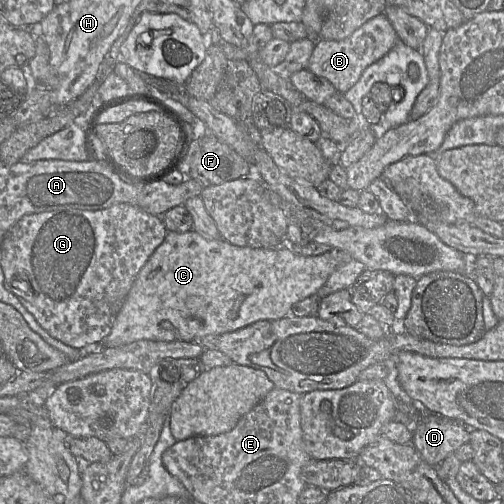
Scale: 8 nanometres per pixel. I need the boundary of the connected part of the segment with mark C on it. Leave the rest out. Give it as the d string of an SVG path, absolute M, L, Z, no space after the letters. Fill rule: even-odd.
M191 230L191 231L185 232L185 233L177 233L177 232L167 231L166 237L165 237L165 240L163 241L163 243L153 252L153 254L150 256L150 258L148 259L148 261L146 262L144 267L138 273L136 279L134 280L134 282L132 284L132 287L128 293L128 295L126 296L126 299L123 302L123 305L122 305L120 311L118 312L118 314L114 320L110 334L101 343L103 343L104 348L114 348L114 347L127 345L127 344L130 344L130 343L133 343L133 342L136 342L139 340L153 340L153 341L166 341L166 342L178 340L178 341L184 341L184 342L194 342L195 339L199 339L199 338L207 336L207 335L218 335L218 334L227 333L227 332L233 332L235 330L244 328L244 327L246 327L250 324L253 324L257 321L260 321L260 320L278 320L278 319L281 319L281 318L286 317L287 315L290 314L290 310L291 310L291 307L293 304L295 304L295 303L297 303L297 302L299 302L305 298L308 298L310 296L317 296L318 291L325 284L325 282L327 281L330 274L336 268L335 250L340 250L340 249L332 249L331 251L323 253L323 254L318 255L318 256L301 256L301 255L298 255L298 254L295 254L294 252L292 252L288 247L285 246L285 244L280 245L280 246L275 247L275 248L239 247L239 246L235 246L235 245L229 243L228 241L226 241L224 239L205 238L201 234L196 232L195 230Z

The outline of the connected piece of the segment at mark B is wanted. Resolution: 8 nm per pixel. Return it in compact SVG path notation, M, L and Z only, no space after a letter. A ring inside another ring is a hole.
M381 13L360 26L343 40L318 38L307 68L317 76L326 78L337 92L346 93L360 79L363 71L385 56L400 40L385 13Z

